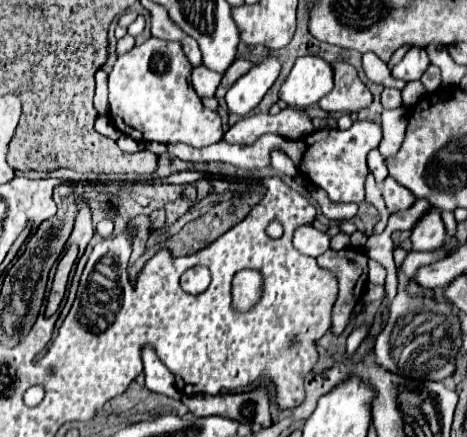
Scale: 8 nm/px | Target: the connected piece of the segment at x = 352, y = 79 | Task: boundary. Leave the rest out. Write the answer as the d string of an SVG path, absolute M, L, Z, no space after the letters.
M334 62L334 88L318 104L324 112L360 112L372 104L372 92L346 62Z

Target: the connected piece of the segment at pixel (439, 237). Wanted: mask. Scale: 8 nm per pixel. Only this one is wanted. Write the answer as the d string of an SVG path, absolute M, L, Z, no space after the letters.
M436 208L428 210L418 222L416 222L416 240L412 234L412 246L414 250L436 250L446 240L446 230L442 230L442 218Z

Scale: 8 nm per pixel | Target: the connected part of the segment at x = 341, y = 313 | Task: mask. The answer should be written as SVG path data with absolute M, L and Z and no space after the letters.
M328 250L322 256L316 258L318 266L332 272L338 278L338 298L332 308L332 324L330 329L336 335L341 334L348 324L350 312L356 306L356 302L362 296L362 290L366 288L366 276L368 276L368 266L364 260L348 258L342 252Z

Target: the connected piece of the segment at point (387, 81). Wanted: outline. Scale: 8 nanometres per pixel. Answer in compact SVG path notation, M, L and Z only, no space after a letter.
M366 52L366 54L362 56L362 68L364 68L366 78L368 78L370 82L374 82L374 84L392 86L392 88L398 88L398 90L402 90L404 84L406 84L404 80L396 80L396 78L390 74L388 66L386 66L374 52Z

